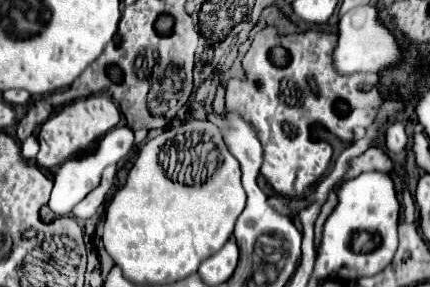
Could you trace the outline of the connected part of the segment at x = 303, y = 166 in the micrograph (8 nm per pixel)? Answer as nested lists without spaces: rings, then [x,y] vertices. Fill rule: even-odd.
[[[263,30],[259,36],[255,36],[251,50],[243,58],[247,82],[227,82],[225,106],[229,112],[239,114],[245,122],[253,124],[263,146],[261,174],[281,196],[305,196],[309,188],[323,178],[331,164],[333,148],[325,136],[333,134],[343,142],[351,142],[353,128],[371,126],[381,106],[379,80],[375,74],[335,74],[331,66],[331,52],[335,44],[335,34],[319,30],[291,36],[277,36],[275,30]],[[273,46],[283,46],[289,52],[291,62],[285,68],[277,68],[269,60],[269,50]],[[339,102],[345,102],[349,108],[337,108]]]

